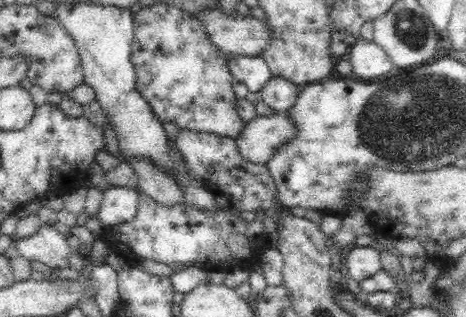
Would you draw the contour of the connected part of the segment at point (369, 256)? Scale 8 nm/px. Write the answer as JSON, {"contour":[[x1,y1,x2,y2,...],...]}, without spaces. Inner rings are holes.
{"contour":[[355,245,350,248,344,263,348,268,352,286,382,269,381,254,372,246]]}

